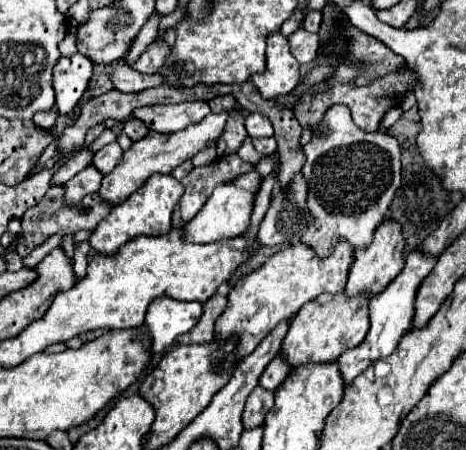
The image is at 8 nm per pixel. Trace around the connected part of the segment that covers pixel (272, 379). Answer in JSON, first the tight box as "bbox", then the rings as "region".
{"bbox":[260,357,288,391],"region":[[[274,357],[274,361],[264,369],[264,373],[260,375],[260,387],[262,389],[268,389],[268,391],[276,391],[278,385],[286,379],[288,375],[288,369],[286,369],[286,363],[280,359],[280,357]]]}

